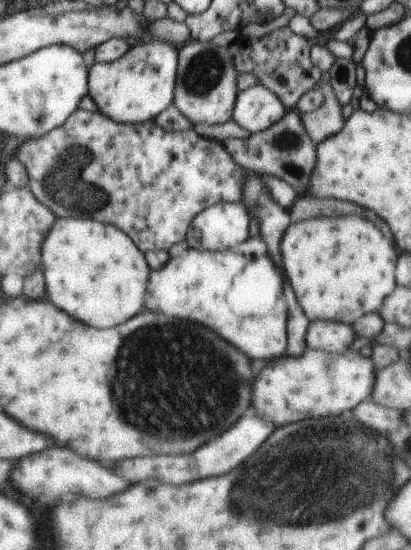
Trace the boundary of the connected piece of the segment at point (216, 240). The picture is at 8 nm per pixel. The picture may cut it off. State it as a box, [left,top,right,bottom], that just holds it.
[186,202,250,251]

